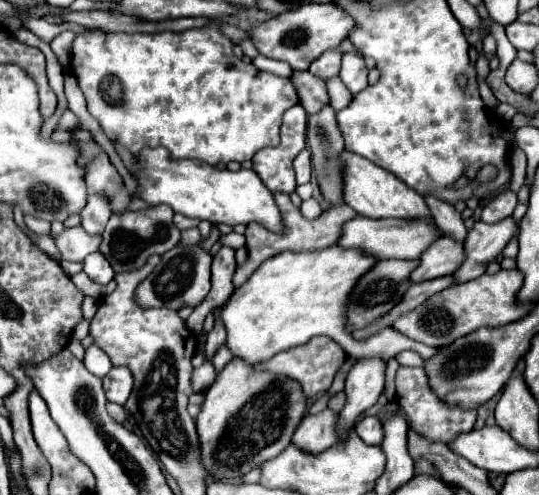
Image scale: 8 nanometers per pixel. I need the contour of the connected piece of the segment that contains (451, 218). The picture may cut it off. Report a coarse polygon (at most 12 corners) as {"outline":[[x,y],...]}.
{"outline":[[427,197],[429,211],[443,235],[467,239],[461,215],[449,203]]}

